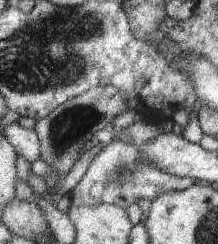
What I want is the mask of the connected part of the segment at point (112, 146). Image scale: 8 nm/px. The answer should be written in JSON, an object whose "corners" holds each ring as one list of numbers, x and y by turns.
{"corners":[[120,129,113,131,113,138,109,144,103,147,92,159,85,175,78,184,70,191,69,196,72,203,89,204,113,204,122,208,127,208,138,199,150,200,154,202,160,195,173,190,186,190,193,187,198,181,193,178,181,177,162,172,154,168,153,164,146,164,145,160,140,159,140,147,132,143,124,143,120,139,115,140,115,135]]}

